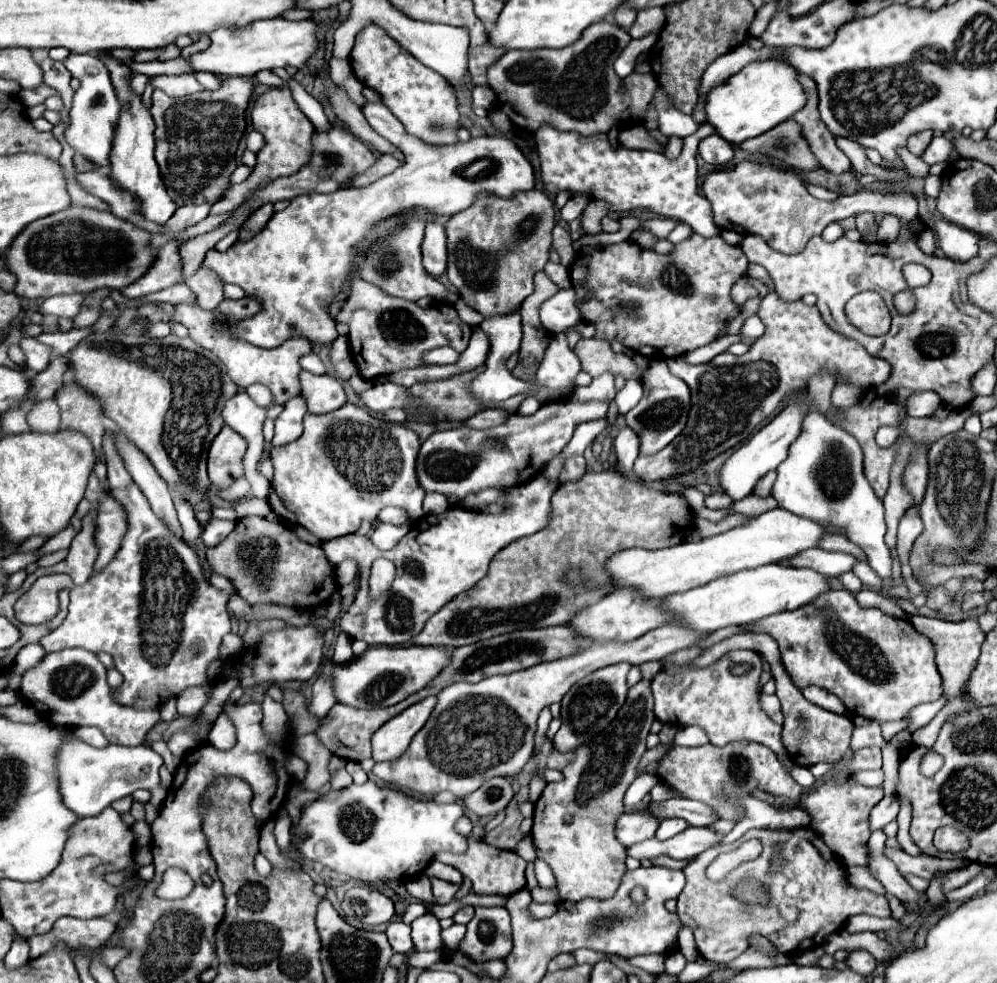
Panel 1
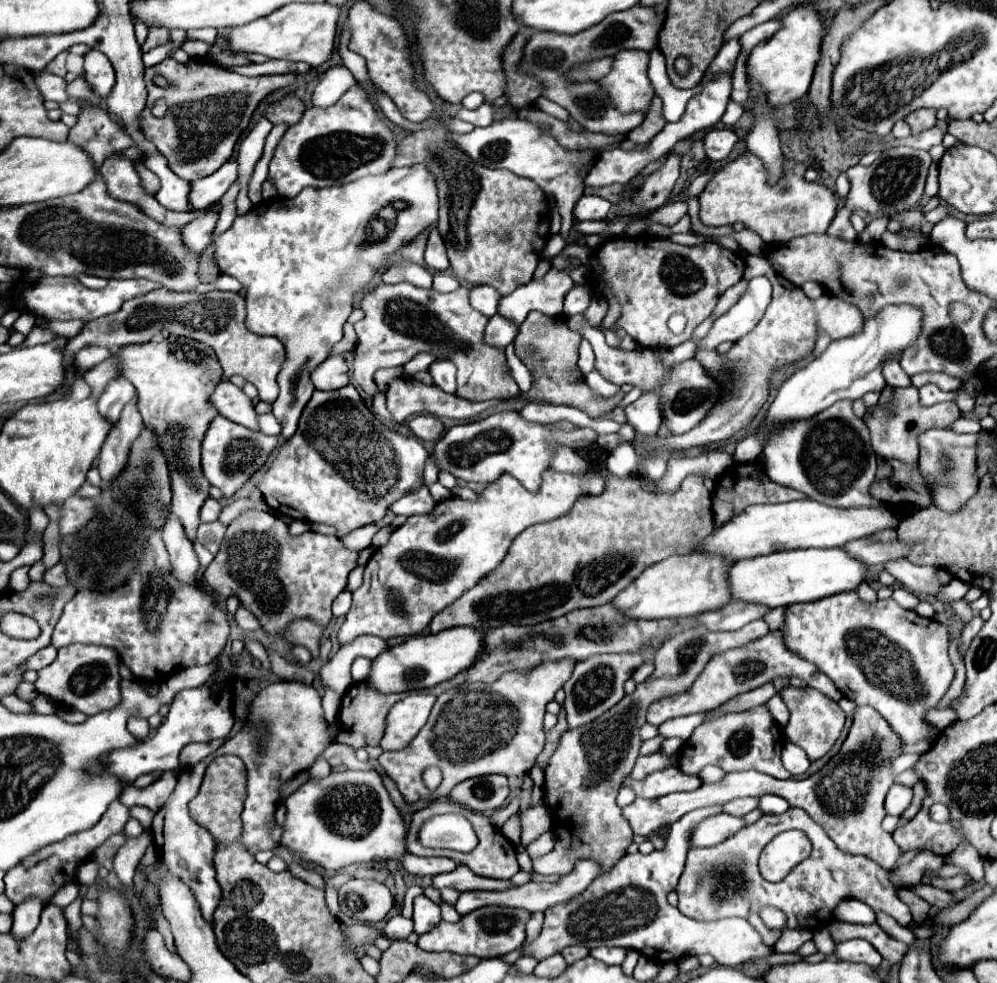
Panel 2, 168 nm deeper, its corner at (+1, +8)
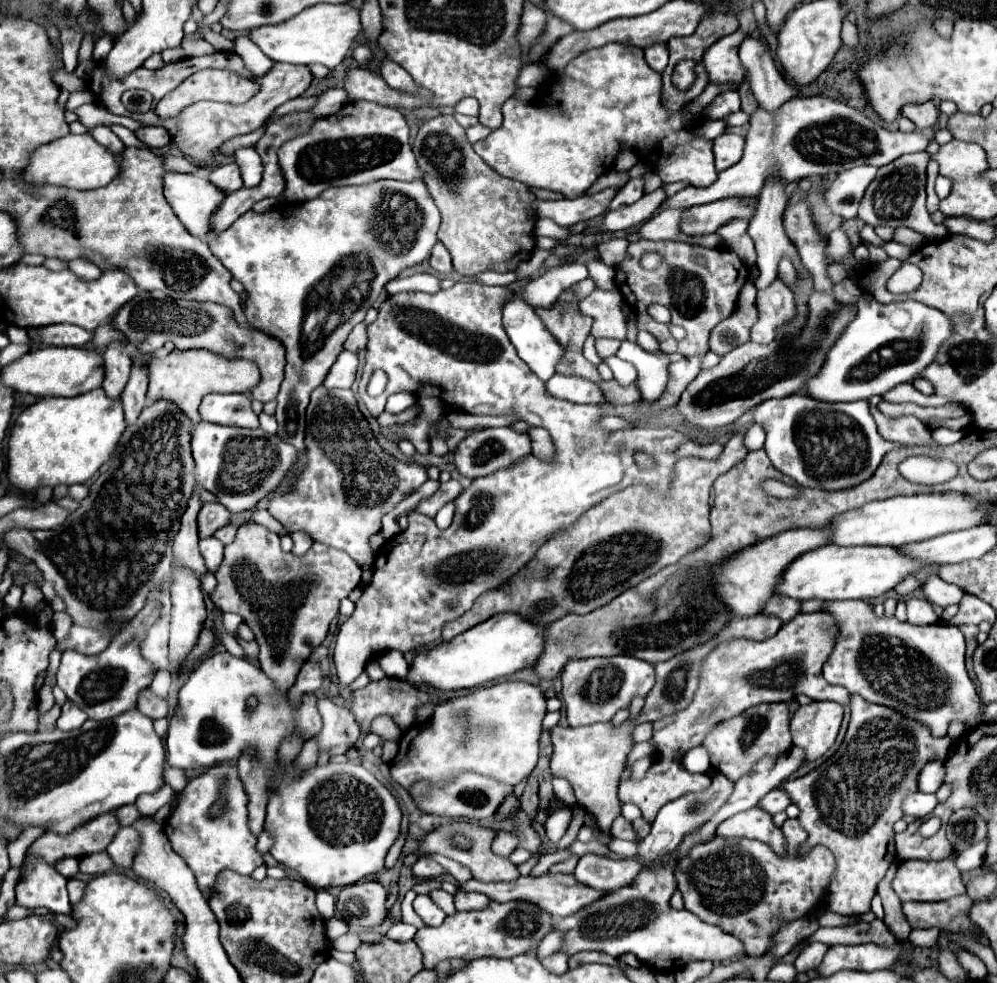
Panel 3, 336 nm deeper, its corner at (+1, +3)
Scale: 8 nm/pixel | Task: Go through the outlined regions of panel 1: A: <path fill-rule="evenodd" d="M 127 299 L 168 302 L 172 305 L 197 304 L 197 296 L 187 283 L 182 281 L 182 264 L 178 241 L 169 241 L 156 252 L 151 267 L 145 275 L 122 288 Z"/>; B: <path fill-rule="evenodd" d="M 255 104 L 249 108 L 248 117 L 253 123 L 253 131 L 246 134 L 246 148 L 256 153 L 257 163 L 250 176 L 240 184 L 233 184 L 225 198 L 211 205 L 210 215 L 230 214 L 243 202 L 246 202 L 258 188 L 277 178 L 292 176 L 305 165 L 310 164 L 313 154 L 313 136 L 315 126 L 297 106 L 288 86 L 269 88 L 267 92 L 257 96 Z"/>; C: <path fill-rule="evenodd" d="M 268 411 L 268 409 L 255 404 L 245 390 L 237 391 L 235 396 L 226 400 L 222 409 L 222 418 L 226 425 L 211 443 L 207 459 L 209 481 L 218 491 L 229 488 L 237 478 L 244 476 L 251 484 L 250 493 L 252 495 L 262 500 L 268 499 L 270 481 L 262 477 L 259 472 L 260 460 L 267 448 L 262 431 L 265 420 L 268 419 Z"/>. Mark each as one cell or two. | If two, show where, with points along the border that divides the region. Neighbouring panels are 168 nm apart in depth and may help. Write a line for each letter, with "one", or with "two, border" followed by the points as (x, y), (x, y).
A: two, border (182, 282), (154, 291), (138, 299)
B: two, border (254, 128), (264, 141), (264, 144), (255, 152)
C: two, border (226, 425), (234, 429), (246, 442), (242, 457), (244, 475)

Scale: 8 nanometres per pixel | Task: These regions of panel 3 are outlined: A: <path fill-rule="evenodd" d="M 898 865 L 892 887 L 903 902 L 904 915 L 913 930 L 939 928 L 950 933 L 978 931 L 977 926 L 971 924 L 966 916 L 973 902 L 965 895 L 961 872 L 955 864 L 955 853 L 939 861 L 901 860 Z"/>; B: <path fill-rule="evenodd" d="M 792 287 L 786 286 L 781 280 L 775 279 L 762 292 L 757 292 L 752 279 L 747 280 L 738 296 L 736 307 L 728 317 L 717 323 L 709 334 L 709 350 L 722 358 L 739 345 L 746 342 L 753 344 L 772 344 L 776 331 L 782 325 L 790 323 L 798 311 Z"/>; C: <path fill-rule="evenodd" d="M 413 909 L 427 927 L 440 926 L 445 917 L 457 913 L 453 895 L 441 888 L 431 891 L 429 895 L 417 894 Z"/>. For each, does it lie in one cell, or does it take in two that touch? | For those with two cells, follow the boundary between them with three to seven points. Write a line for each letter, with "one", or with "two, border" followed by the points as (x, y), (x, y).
A: two, border (964, 894), (951, 896), (946, 900), (905, 900), (903, 902)
B: two, border (757, 292), (754, 300), (757, 317), (749, 329), (749, 341)
C: two, border (429, 895), (437, 905), (447, 915)

